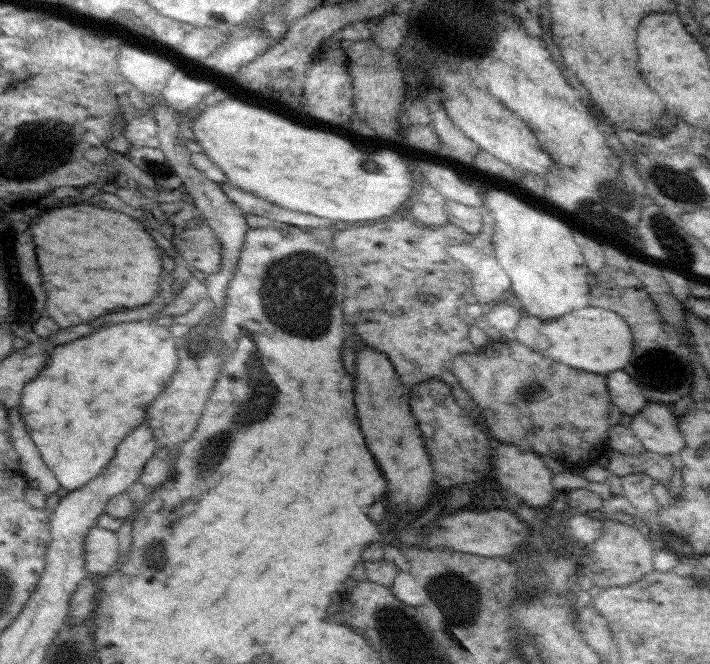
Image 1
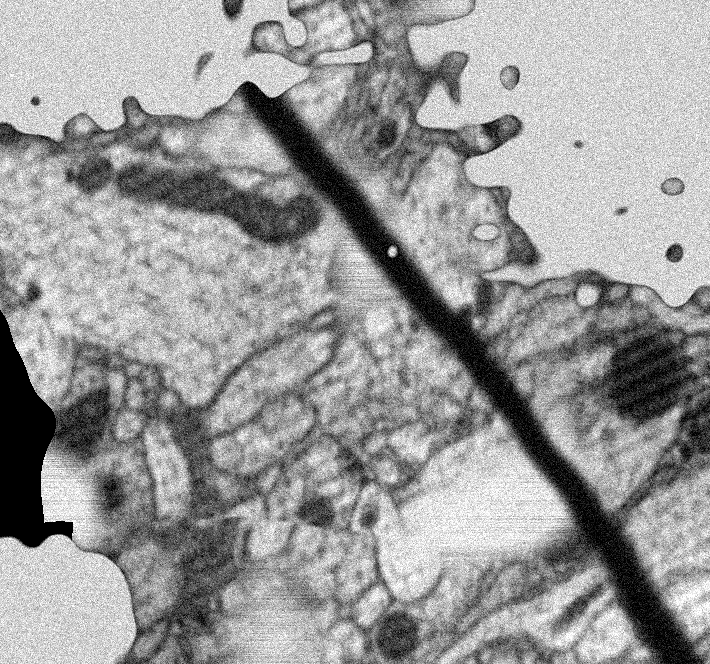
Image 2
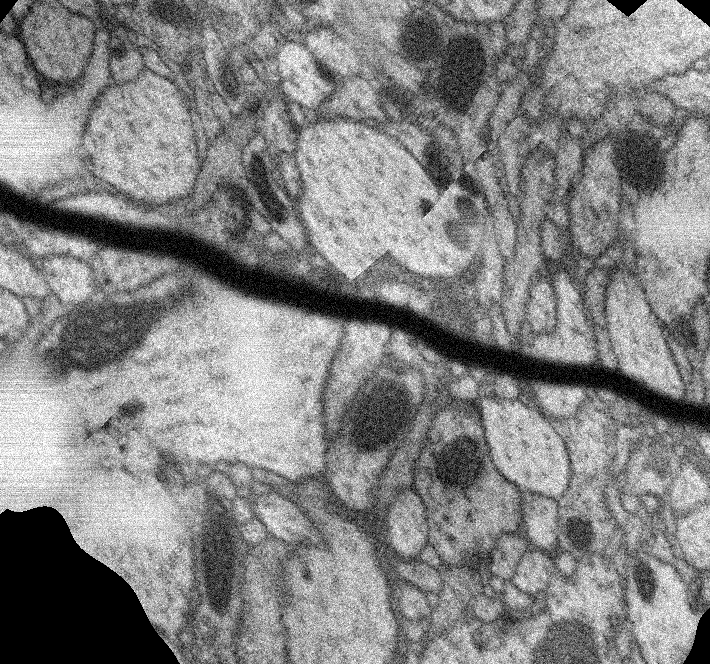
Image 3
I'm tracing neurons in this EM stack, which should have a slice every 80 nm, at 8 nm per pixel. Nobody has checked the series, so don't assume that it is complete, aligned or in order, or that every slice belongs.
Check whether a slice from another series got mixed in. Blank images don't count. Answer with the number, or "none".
none

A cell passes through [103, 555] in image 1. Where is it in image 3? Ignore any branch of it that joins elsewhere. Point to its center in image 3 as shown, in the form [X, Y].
[8, 320]

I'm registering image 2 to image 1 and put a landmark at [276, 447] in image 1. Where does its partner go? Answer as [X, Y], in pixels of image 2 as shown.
[227, 257]

